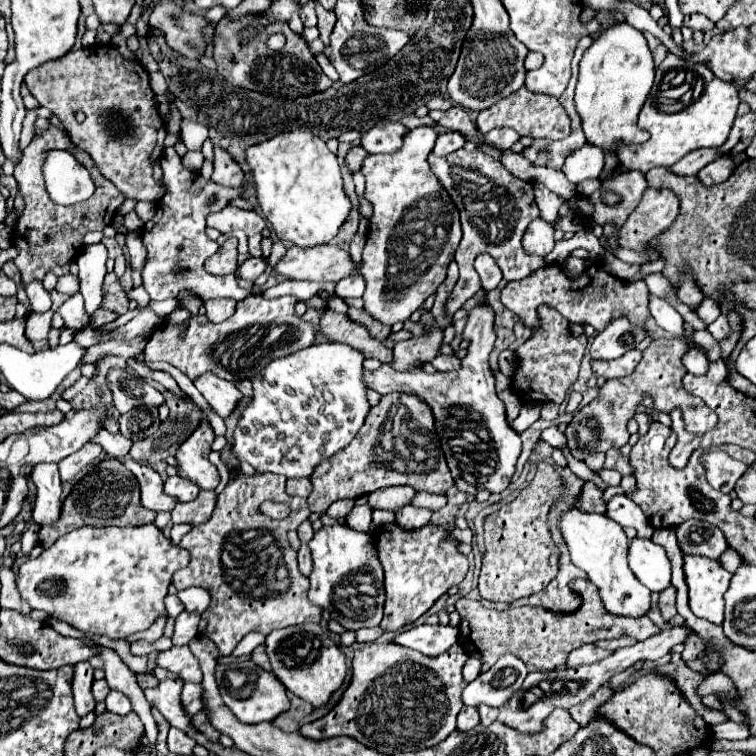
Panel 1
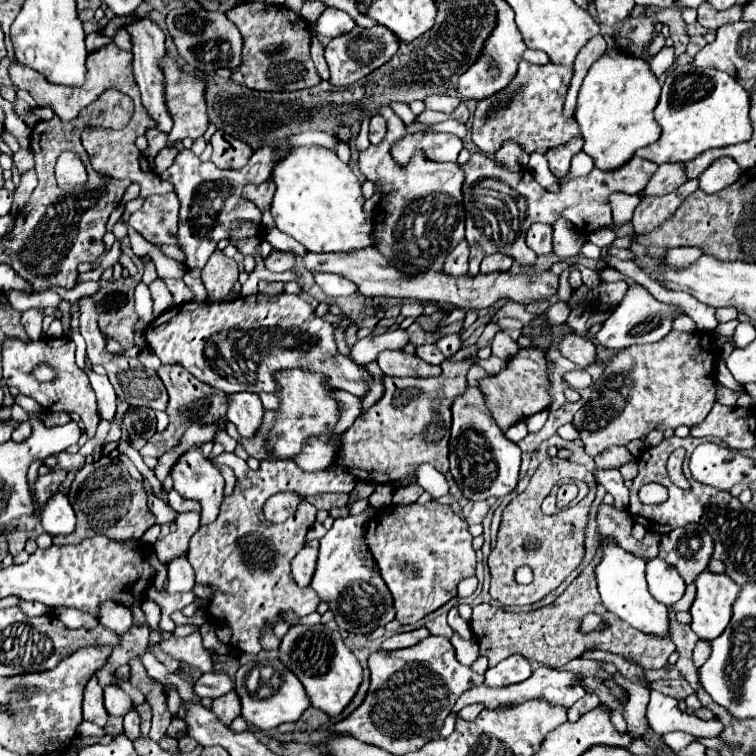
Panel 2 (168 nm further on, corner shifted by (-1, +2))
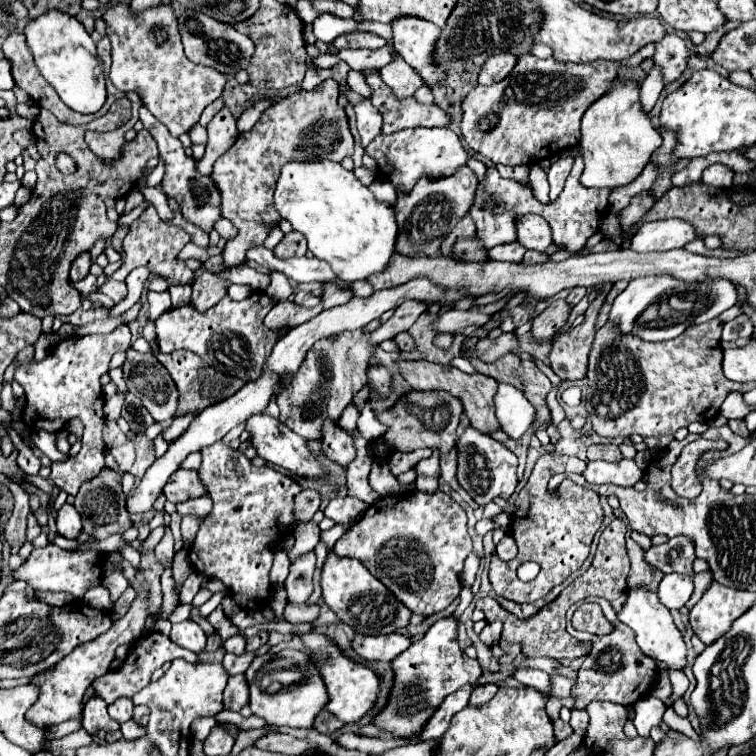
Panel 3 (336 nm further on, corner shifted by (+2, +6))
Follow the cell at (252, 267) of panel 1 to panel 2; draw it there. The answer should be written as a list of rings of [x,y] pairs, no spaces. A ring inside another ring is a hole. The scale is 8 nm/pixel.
[[[274,251],[264,259],[264,265],[270,271],[286,271],[294,267],[294,253],[284,253],[284,251]]]

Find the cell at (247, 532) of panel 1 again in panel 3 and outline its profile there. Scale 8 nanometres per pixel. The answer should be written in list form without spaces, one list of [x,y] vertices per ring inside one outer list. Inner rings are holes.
[[[221,441],[201,449],[201,457],[203,459],[197,473],[209,497],[213,499],[213,511],[203,519],[197,537],[189,549],[191,563],[205,577],[223,581],[223,585],[231,593],[231,599],[241,609],[261,611],[269,603],[273,589],[269,583],[269,571],[273,565],[273,553],[271,553],[273,541],[277,541],[281,533],[289,533],[289,527],[293,523],[293,497],[301,491],[301,487],[287,475],[271,469],[271,465],[265,467],[251,465],[251,461],[239,449],[233,449],[231,445],[225,445]]]

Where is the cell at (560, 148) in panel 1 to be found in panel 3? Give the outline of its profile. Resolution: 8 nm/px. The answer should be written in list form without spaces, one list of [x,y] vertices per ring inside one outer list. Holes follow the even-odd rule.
[[[561,157],[555,165],[551,165],[547,177],[549,177],[549,185],[551,185],[551,199],[555,201],[565,185],[565,179],[571,171],[571,165],[573,165],[573,159],[571,157]]]

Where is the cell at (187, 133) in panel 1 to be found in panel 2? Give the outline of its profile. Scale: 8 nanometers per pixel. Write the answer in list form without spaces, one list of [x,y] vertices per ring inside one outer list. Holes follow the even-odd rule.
[[[164,57],[164,83],[166,103],[174,119],[174,127],[168,133],[168,141],[182,141],[184,137],[202,137],[208,129],[204,83],[196,75],[186,75],[178,65]]]

